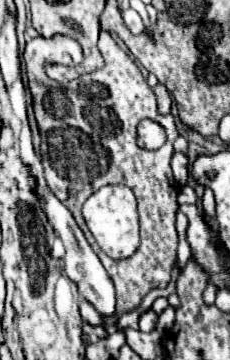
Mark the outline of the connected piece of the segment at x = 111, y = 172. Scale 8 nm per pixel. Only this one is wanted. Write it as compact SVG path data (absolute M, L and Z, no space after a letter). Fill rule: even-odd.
M107 31L99 35L99 51L105 59L105 65L93 73L87 73L79 83L61 85L49 79L43 71L43 57L37 55L37 47L43 37L31 39L25 47L23 59L27 63L29 89L33 95L33 109L37 117L37 125L41 131L41 157L45 169L45 181L51 191L63 201L63 205L73 213L77 225L85 233L89 245L99 255L103 267L111 275L117 291L117 319L125 311L135 309L141 299L151 289L165 289L171 281L171 267L177 255L177 231L175 231L175 215L179 209L177 203L177 183L171 173L171 157L173 157L173 141L177 139L177 129L173 123L173 115L159 115L157 103L147 79L141 75L135 61L125 53ZM95 111L101 111L99 115ZM141 119L151 119L159 123L167 131L167 141L163 147L155 151L147 151L137 147L135 129ZM75 127L75 129L69 129ZM103 185L127 185L139 205L141 219L141 245L129 259L115 261L107 257L95 243L89 233L83 217L81 205L87 197ZM67 191L77 191L69 195Z

